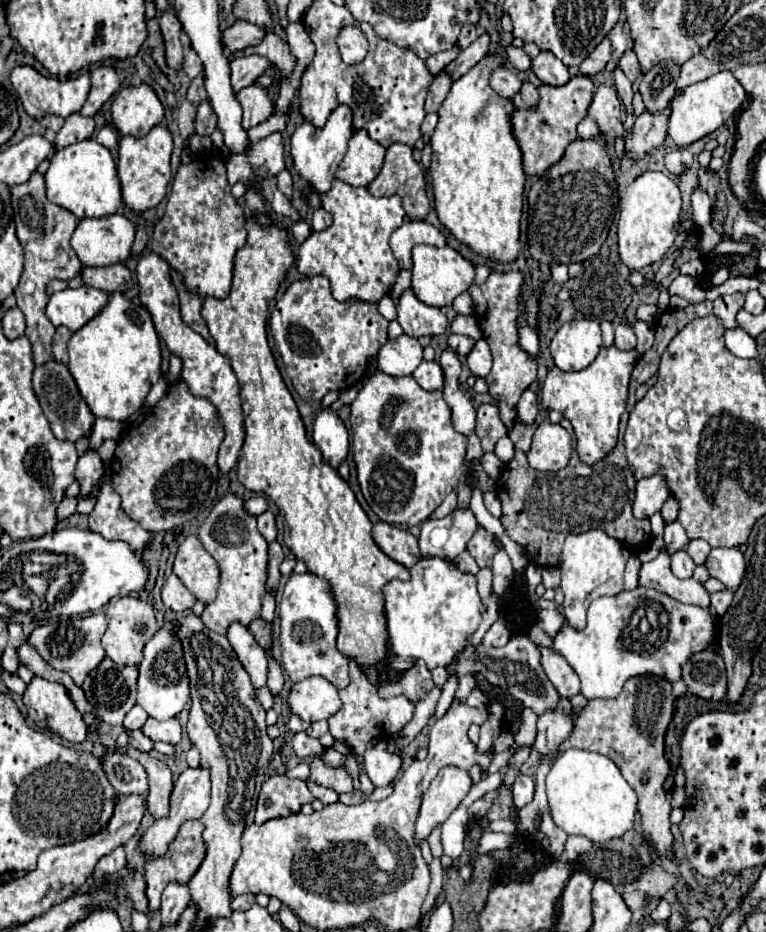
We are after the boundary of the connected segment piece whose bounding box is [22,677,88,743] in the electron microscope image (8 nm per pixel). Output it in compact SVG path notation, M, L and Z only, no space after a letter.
M34 677L32 683L28 683L22 699L28 717L32 717L36 723L44 723L44 727L50 729L52 735L70 743L86 741L88 735L82 715L78 713L62 685Z

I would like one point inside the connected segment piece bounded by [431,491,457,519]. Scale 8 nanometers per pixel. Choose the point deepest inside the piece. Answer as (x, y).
(449, 504)

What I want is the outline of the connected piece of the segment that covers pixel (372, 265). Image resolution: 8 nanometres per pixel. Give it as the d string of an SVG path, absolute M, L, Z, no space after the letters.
M334 179L332 189L322 197L322 207L332 213L334 225L326 231L314 231L298 251L300 275L322 275L332 283L336 301L366 301L378 303L392 291L398 277L398 263L390 253L388 239L404 223L404 209L400 197L372 197L366 187L352 187Z

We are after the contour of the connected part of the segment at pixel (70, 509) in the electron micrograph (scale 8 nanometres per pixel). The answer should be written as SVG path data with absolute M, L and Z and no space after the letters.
M66 497L66 499L58 505L58 509L56 509L56 521L60 523L60 521L68 519L70 515L74 515L74 513L76 513L76 503L78 503L76 497L72 497L72 499Z

